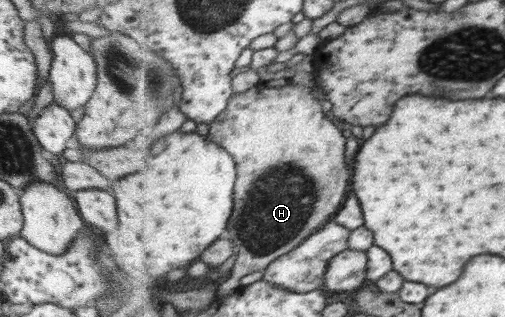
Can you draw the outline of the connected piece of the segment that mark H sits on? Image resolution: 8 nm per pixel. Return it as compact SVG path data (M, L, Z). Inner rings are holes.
M288 82L286 85L278 87L264 87L264 84L256 84L253 88L244 91L242 93L235 93L235 96L229 100L229 108L218 116L215 122L210 124L210 131L208 139L220 144L223 148L227 149L235 159L235 162L239 164L239 184L235 186L235 216L231 216L231 240L235 242L237 250L237 259L234 266L231 269L231 275L228 279L222 281L223 284L219 286L217 283L217 289L219 292L216 296L219 298L227 298L229 294L233 294L235 290L239 289L239 280L251 272L265 271L274 260L277 260L280 256L286 255L291 250L299 247L299 244L309 238L312 234L315 234L325 223L332 220L333 216L337 214L341 208L341 204L345 202L347 198L347 190L349 190L349 180L351 180L351 172L345 164L345 144L347 144L347 138L345 134L335 126L335 122L327 120L327 114L323 110L323 104L321 100L317 100L311 92L309 86L296 85L292 82Z

